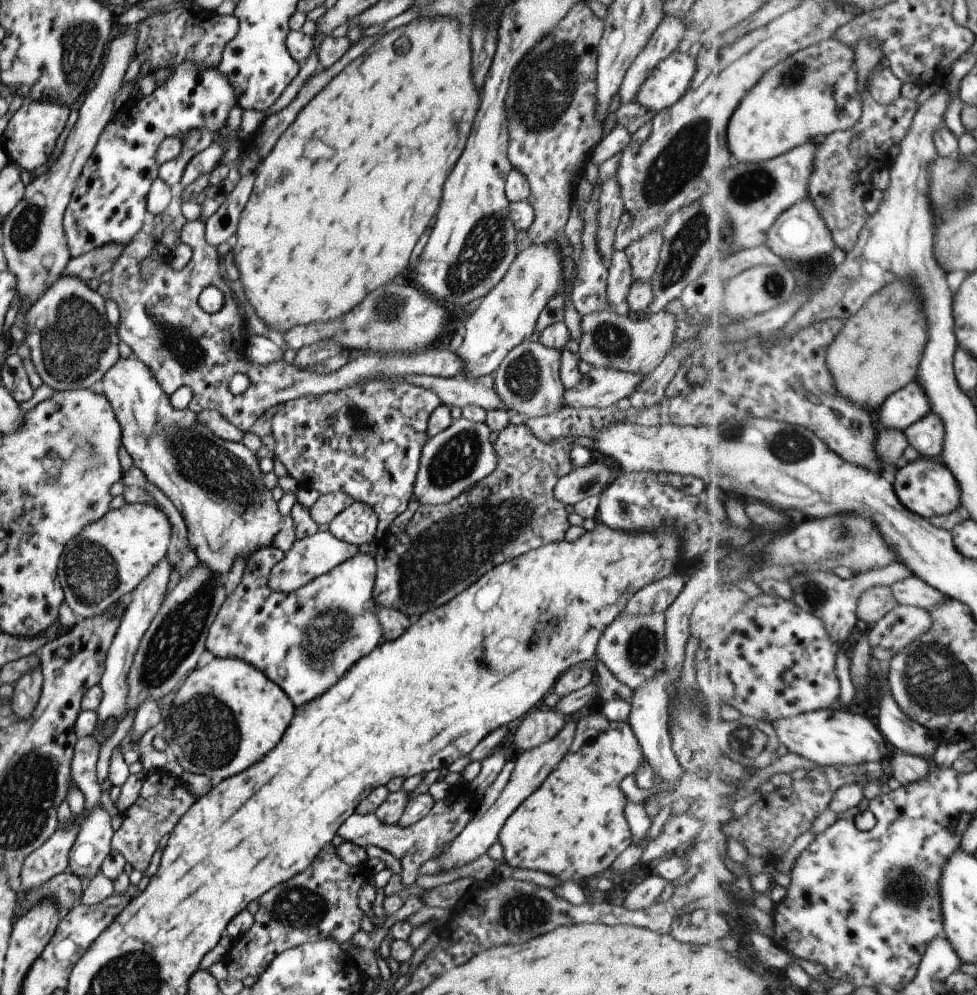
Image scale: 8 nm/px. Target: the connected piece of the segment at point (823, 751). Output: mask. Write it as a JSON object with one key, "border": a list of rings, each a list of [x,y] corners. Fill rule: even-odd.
{"border":[[[839,706],[783,718],[776,720],[773,724],[776,726],[776,732],[782,744],[791,752],[801,754],[802,757],[819,765],[862,766],[868,762],[881,763],[890,759],[886,736],[881,728],[876,726],[870,718],[862,714],[854,714],[844,708],[841,709]]]}

